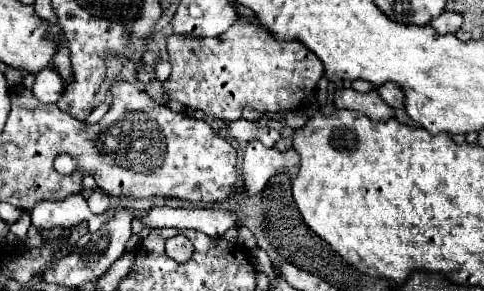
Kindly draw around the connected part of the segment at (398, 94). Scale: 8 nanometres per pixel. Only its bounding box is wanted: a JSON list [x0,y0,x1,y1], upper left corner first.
[377,83,403,109]

